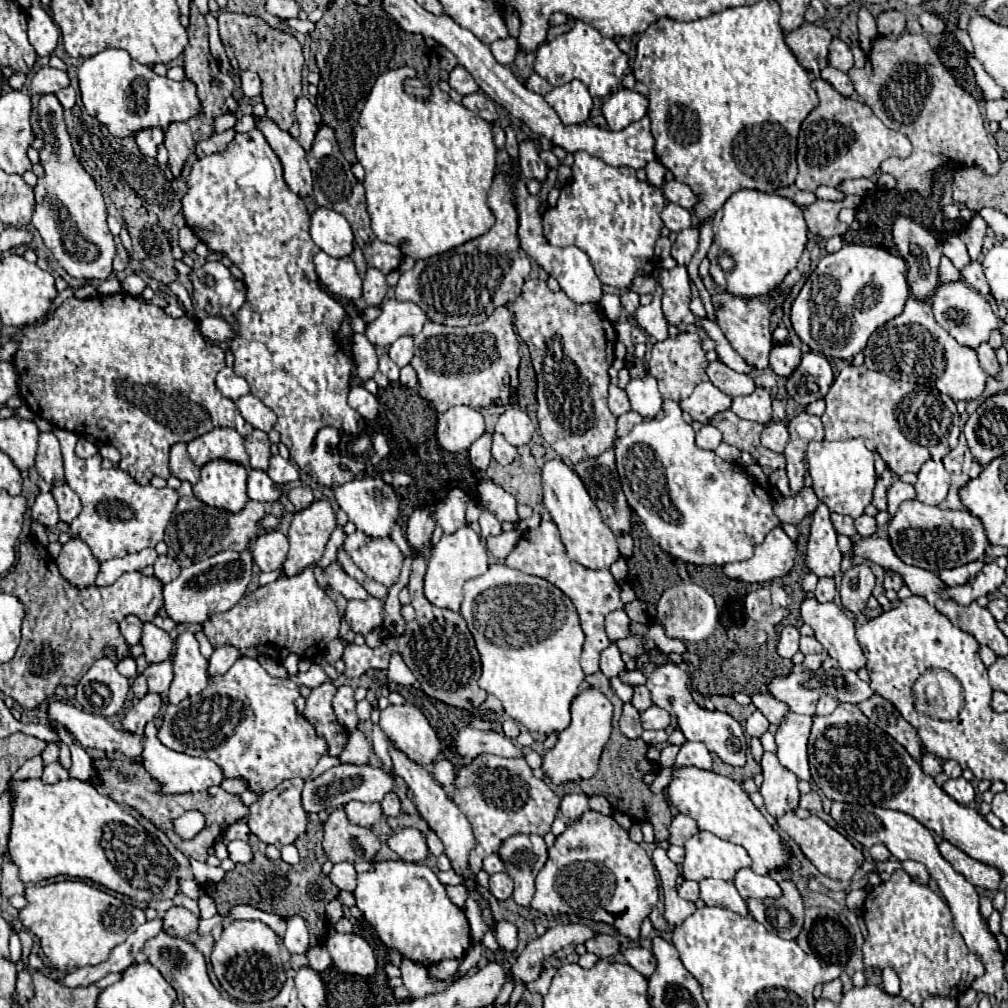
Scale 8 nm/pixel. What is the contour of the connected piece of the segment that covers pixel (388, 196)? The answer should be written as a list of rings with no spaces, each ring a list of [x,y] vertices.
[[[412,67],[392,69],[376,79],[354,131],[356,157],[366,171],[364,189],[372,231],[380,241],[400,247],[404,255],[426,259],[484,235],[494,215],[488,207],[488,189],[496,169],[496,145],[490,123],[454,103],[438,83],[420,77]]]

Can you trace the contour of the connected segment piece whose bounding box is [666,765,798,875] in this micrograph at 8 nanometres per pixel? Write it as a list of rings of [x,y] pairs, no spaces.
[[[672,767],[672,781],[666,787],[670,803],[684,815],[692,817],[698,823],[698,829],[710,831],[724,841],[744,847],[752,859],[752,871],[766,875],[770,869],[780,865],[798,867],[788,853],[788,847],[780,841],[780,835],[770,827],[766,817],[754,807],[746,791],[730,777],[722,777],[714,771],[704,771],[696,767]]]

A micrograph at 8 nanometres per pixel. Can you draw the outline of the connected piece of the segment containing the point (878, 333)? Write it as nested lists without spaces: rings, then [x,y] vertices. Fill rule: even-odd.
[[[910,297],[906,301],[906,307],[898,317],[878,327],[870,335],[864,357],[864,365],[872,371],[886,373],[892,379],[904,379],[910,383],[934,387],[940,393],[950,395],[954,401],[976,399],[982,395],[986,385],[986,373],[978,365],[976,351],[956,343],[956,339],[952,339],[948,331],[936,323],[932,305],[916,297]]]

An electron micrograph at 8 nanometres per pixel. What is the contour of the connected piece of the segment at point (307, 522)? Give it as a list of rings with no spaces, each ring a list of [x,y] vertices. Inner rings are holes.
[[[326,499],[314,501],[304,511],[296,511],[288,533],[290,551],[288,559],[284,561],[284,575],[296,575],[302,569],[318,563],[334,529],[336,515]]]

